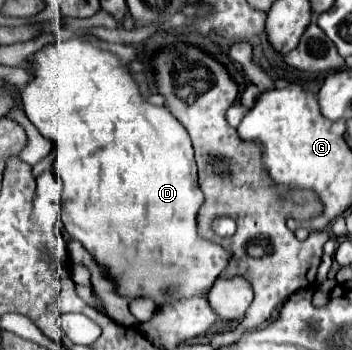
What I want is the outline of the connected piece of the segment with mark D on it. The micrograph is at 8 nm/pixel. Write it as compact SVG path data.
M77 35L77 37L67 39L67 41L49 43L43 49L35 51L31 57L27 57L27 65L31 67L33 77L21 89L21 101L23 101L23 111L25 111L27 119L39 129L39 133L43 137L47 137L55 145L55 175L61 177L61 181L63 181L61 219L65 223L67 243L79 241L97 259L97 263L103 265L111 273L111 277L117 281L121 295L125 295L125 297L151 297L157 305L161 305L167 301L165 291L171 287L175 287L177 297L193 297L193 295L201 295L201 293L209 291L213 281L227 267L231 253L227 249L223 249L221 245L213 245L211 241L205 241L197 235L195 215L197 215L197 209L203 201L203 193L201 193L199 183L197 183L197 167L195 167L195 159L193 159L193 147L189 141L189 133L185 133L185 127L169 113L167 107L151 105L141 95L139 85L131 73L131 63L135 59L137 59L137 49L131 45L87 39L85 35Z

